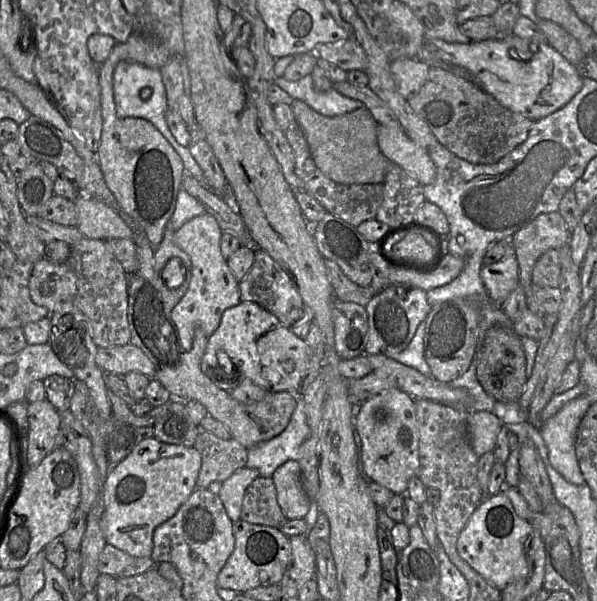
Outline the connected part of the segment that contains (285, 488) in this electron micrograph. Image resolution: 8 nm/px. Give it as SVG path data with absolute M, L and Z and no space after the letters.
M296 460L286 461L273 472L272 480L277 503L286 519L303 519L312 501L303 490L299 463Z

